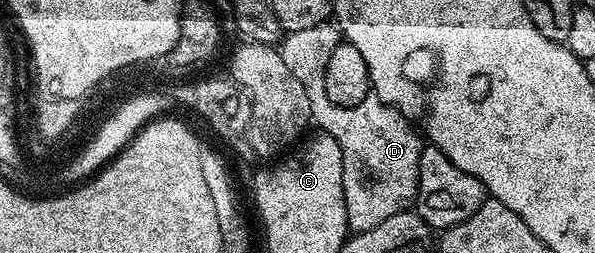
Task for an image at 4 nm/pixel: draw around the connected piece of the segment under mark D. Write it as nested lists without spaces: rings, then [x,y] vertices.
[[[328,22],[308,26],[306,30],[293,30],[286,33],[278,45],[278,49],[285,66],[289,66],[290,72],[297,77],[297,82],[301,82],[301,86],[305,86],[305,94],[309,94],[312,121],[316,125],[320,124],[323,127],[320,129],[326,135],[334,138],[337,146],[341,146],[347,227],[352,233],[358,234],[365,230],[373,230],[373,226],[381,226],[381,222],[385,222],[385,218],[393,218],[393,214],[412,207],[417,194],[419,163],[425,144],[412,121],[408,120],[406,116],[402,116],[396,108],[381,102],[374,94],[366,96],[352,108],[337,106],[333,102],[329,102],[329,98],[325,94],[325,66],[340,42],[341,33],[338,23]]]

